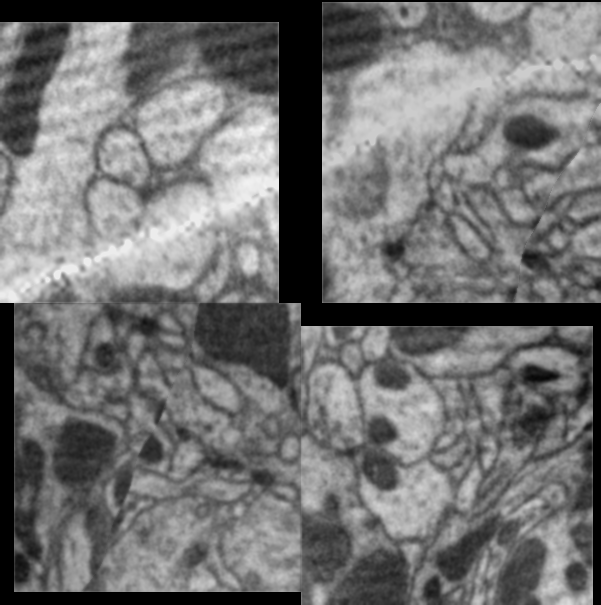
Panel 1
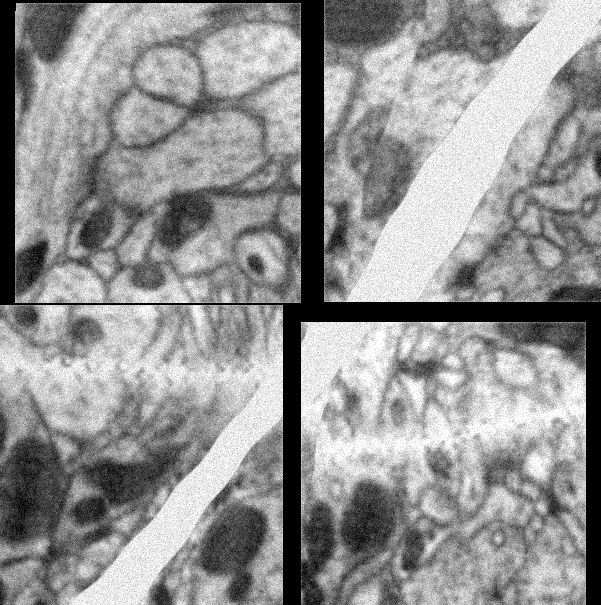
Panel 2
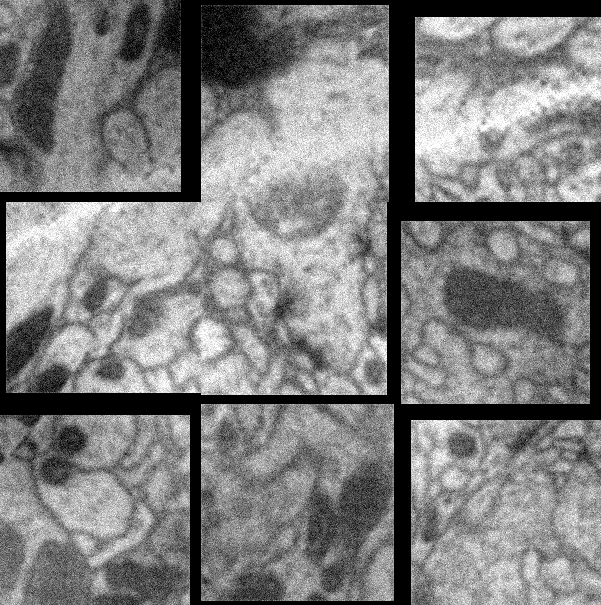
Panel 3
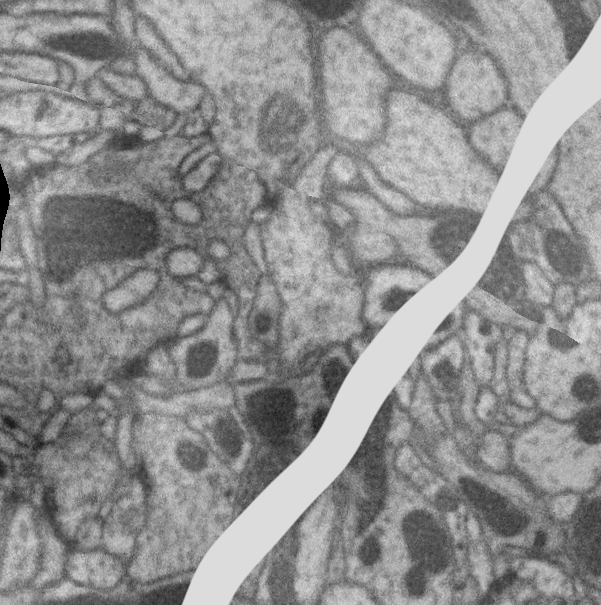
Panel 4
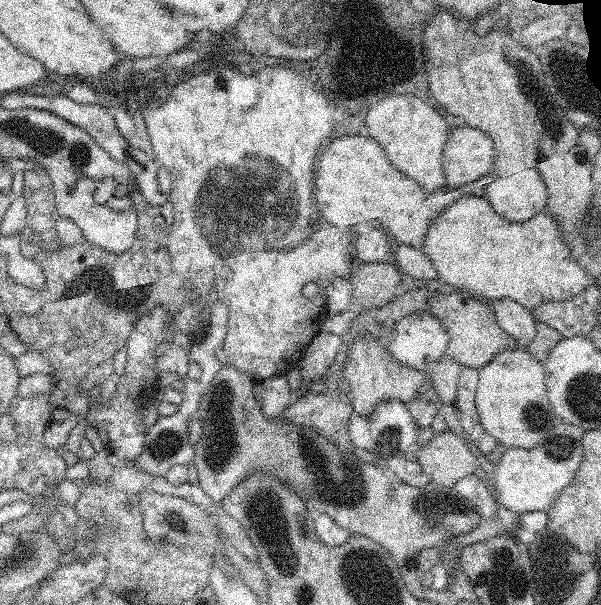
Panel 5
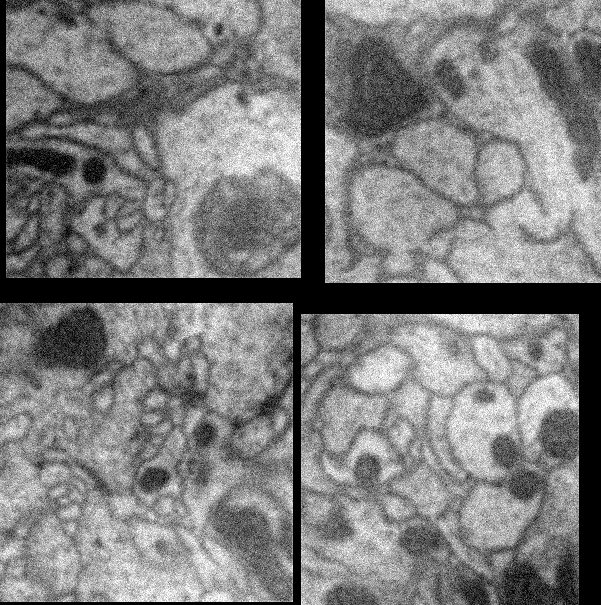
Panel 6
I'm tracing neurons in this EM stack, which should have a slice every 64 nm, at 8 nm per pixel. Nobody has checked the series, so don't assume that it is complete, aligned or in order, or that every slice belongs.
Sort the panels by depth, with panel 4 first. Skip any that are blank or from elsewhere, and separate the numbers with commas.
4, 1, 2, 3, 6, 5

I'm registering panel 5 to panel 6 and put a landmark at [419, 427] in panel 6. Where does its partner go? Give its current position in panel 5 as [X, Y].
[444, 400]

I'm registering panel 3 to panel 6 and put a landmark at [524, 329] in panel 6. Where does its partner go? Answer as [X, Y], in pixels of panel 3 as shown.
[104, 275]

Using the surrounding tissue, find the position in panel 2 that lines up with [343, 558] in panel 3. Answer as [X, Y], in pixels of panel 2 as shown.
[335, 580]

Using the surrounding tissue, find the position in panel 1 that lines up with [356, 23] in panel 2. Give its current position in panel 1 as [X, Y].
[262, 67]

